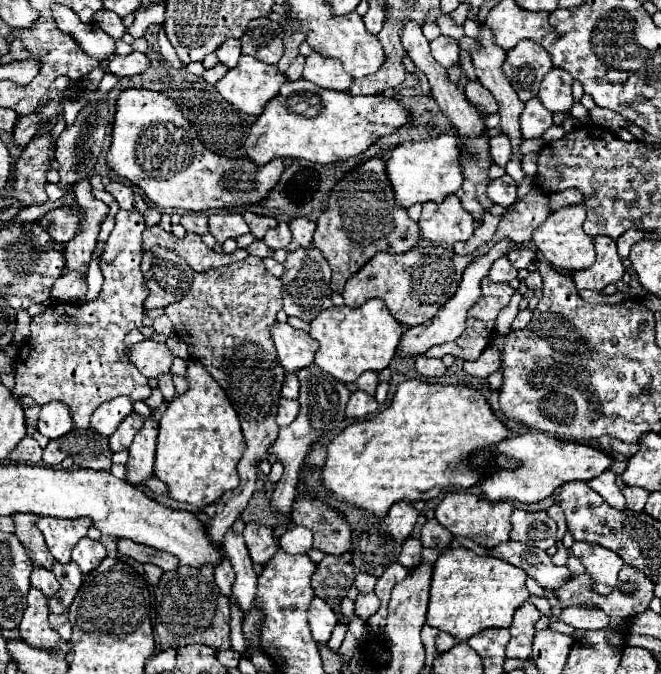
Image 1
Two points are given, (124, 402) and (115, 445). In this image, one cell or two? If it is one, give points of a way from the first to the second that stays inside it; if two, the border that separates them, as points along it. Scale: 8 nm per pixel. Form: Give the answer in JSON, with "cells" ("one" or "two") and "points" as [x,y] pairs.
{"cells":"two","points":[[108,438],[110,438],[110,435],[112,435],[112,433],[118,428],[118,425],[130,413],[133,413]]}

